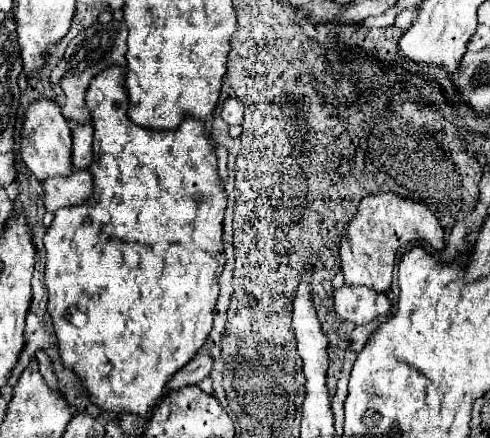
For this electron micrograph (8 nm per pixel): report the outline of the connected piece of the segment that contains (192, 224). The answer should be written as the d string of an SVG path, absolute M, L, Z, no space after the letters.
M111 66L111 70L97 74L87 90L87 106L91 110L91 122L95 128L95 134L93 134L95 160L89 168L89 172L95 178L95 194L85 204L59 208L59 212L55 212L55 220L51 222L43 238L45 252L47 252L45 286L49 292L47 310L51 314L55 336L59 340L59 356L63 360L63 366L69 368L81 380L89 396L89 402L93 402L93 406L97 406L99 410L107 412L111 420L117 420L119 414L125 412L125 414L135 414L147 422L151 418L151 410L165 396L167 384L173 378L173 374L179 372L203 348L211 332L213 308L219 294L219 276L225 264L223 242L221 242L221 234L223 234L221 222L223 222L227 196L217 176L217 158L215 158L213 142L211 138L205 136L203 122L195 118L185 118L177 130L141 128L127 118L127 92L123 84L125 84L125 70L119 66Z

